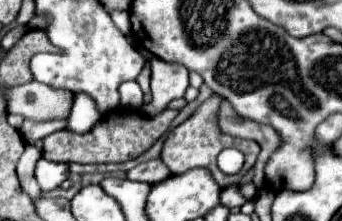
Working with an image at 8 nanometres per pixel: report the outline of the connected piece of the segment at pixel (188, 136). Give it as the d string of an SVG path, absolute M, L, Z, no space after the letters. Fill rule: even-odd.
M213 94L209 100L205 100L199 110L189 118L185 120L181 126L177 126L175 130L169 132L167 140L165 140L165 146L163 146L163 152L161 152L161 160L165 162L165 166L171 170L171 174L183 174L191 168L197 168L197 166L203 166L203 168L209 168L215 182L225 188L225 186L238 184L243 174L255 164L257 156L259 156L259 146L257 142L253 140L243 140L243 138L229 138L229 134L221 134L221 130L217 128L217 106L221 106L221 98L217 94ZM225 148L237 148L245 154L245 164L243 164L243 170L235 176L227 176L219 170L217 166L217 154Z

